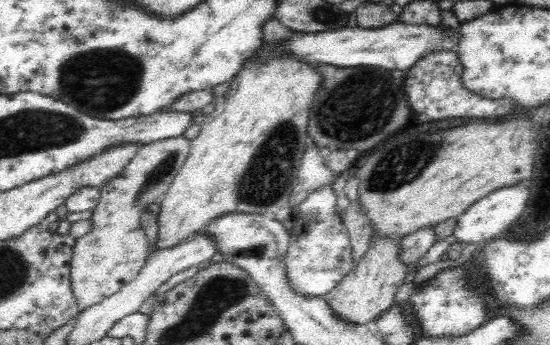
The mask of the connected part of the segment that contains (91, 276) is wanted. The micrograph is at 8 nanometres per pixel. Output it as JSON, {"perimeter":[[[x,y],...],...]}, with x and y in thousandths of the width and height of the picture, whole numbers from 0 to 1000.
{"perimeter":[[[313,397],[293,409],[280,409],[269,420],[255,423],[247,449],[227,478],[225,493],[193,522],[182,542],[184,565],[178,588],[167,606],[160,638],[167,643],[165,664],[144,693],[136,693],[135,725],[127,751],[127,832],[138,864],[138,887],[145,901],[160,896],[195,861],[218,843],[231,820],[236,820],[262,774],[273,707],[262,658],[256,655],[256,629],[273,594],[291,586],[342,458],[342,432],[347,409],[329,397]]]}

